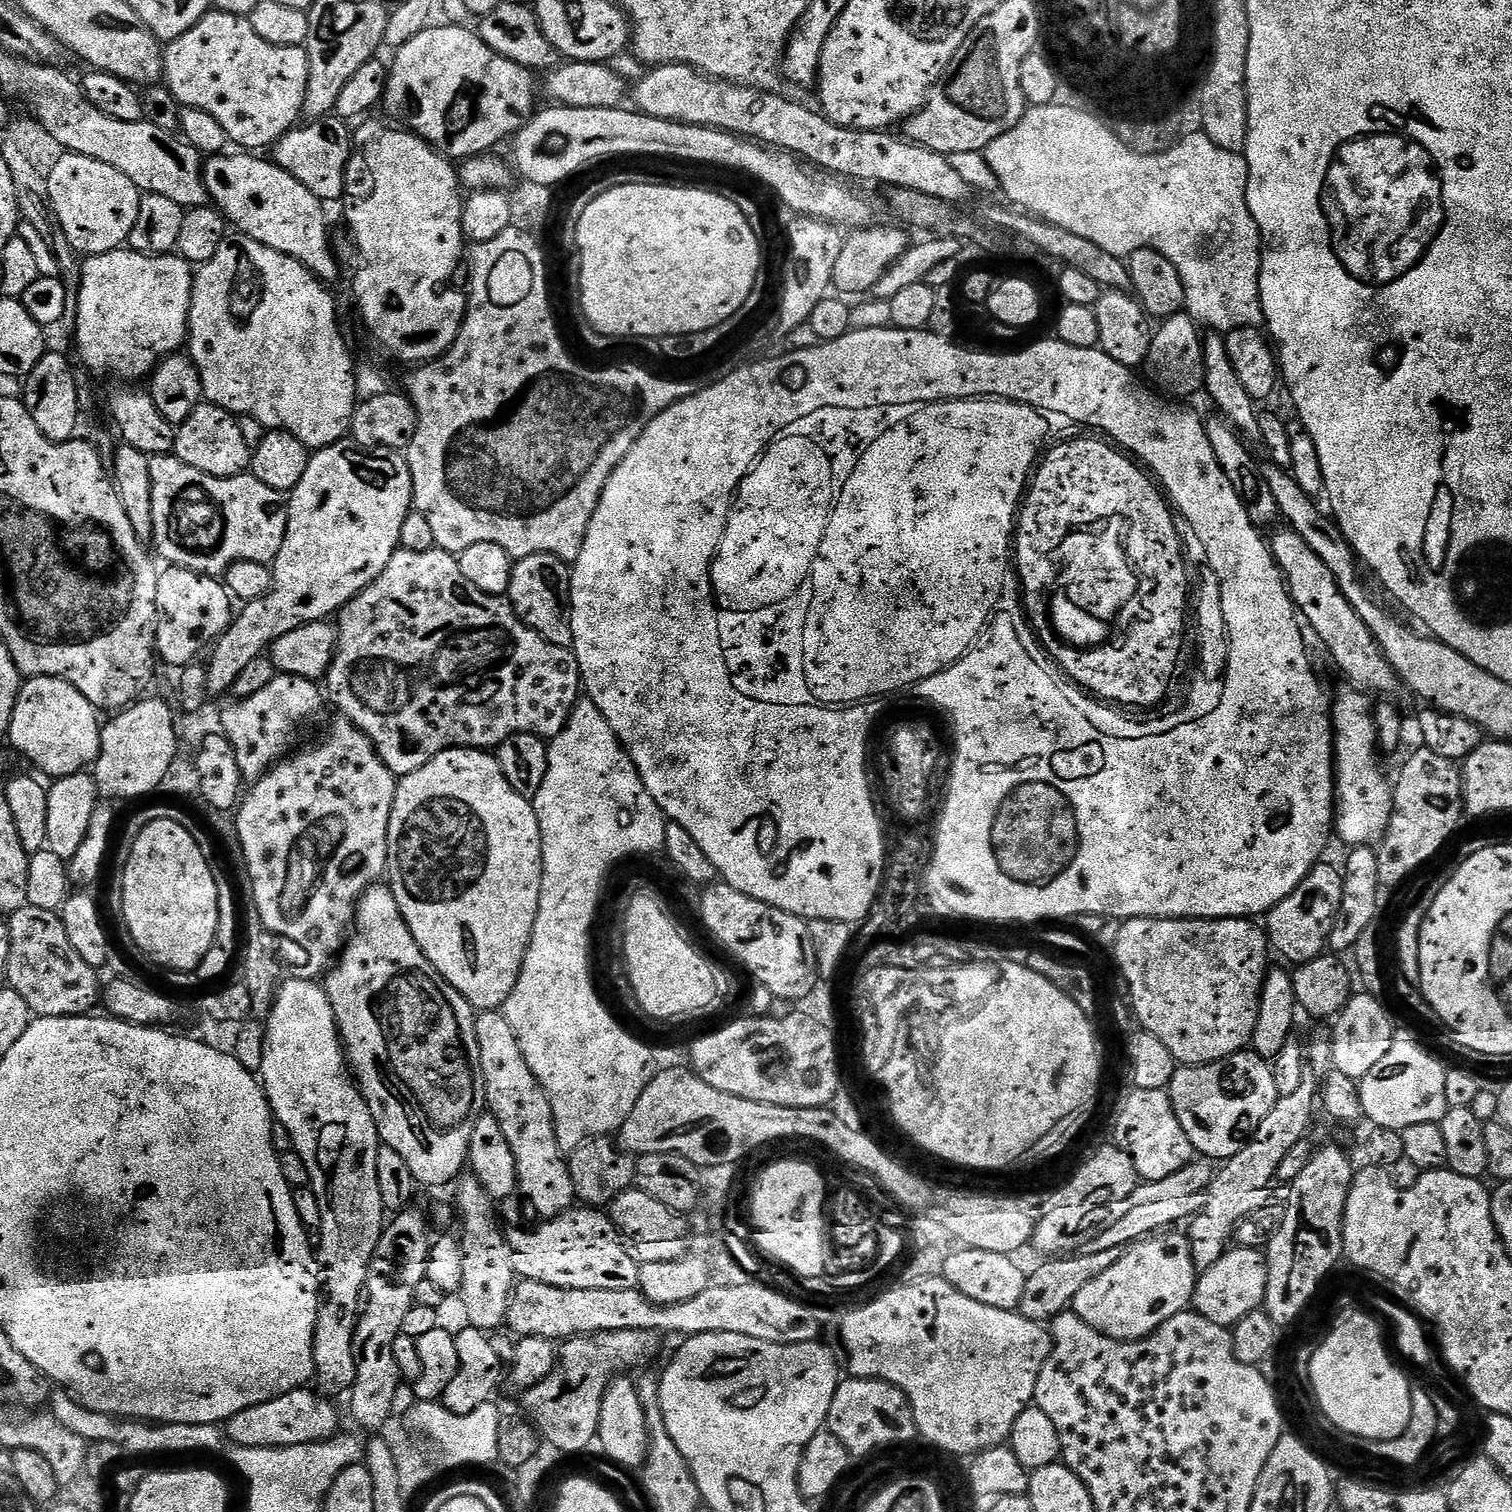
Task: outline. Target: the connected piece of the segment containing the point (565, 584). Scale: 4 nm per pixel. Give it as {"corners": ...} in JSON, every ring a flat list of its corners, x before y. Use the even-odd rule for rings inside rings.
{"corners":[[530,554,513,563,507,599,516,615,529,628,554,642,554,646,572,647,572,626,566,622,571,594,572,578,569,565,554,554]]}

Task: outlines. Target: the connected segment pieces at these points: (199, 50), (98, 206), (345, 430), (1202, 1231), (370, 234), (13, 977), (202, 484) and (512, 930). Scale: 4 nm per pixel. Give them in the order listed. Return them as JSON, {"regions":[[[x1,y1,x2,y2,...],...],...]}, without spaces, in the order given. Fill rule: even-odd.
{"regions":[[[209,11,208,15,202,17,200,21,190,30,186,30,186,34,182,34,176,40,167,41,164,53,164,74,163,83,170,90,173,101,177,105,184,108,197,108,206,114,210,114,210,118,214,118,214,122,218,122,218,126,222,126,222,130,226,130,229,141,233,145,237,144,240,150,260,150,256,148,271,149,277,140,282,139,287,132,297,127,298,121,303,113,303,102,306,101,306,84,310,73,310,66,307,60,307,50,304,46,295,48,294,46,274,46,270,42,266,42,266,38,258,38,254,26,243,16,235,16,234,14,226,14,225,12]],[[65,151,57,155,53,166,48,170,48,197,52,203,52,213,62,226,70,246,77,254,85,257,106,254,121,247,127,241,130,230,134,230,134,222,138,222,138,206,141,191,114,166,106,166,106,162,98,162,98,158,86,158,77,152]],[[239,234,225,235,218,246,218,254,210,258,210,262,199,265,192,282,192,305,188,315,187,351,196,364,198,374,202,378,204,400,225,408,233,416,249,416,258,418,265,429,279,430,294,434,309,450,328,448,331,444,339,444,349,435,352,415,356,412,358,397,356,394,356,364,348,353,348,344,340,333,340,324,336,321,336,304,327,292,325,285,302,262,282,254,278,250,270,250,270,246,262,246,262,242,254,242,254,238]],[[1306,1066,1302,1070,1302,1082,1298,1082,1298,1090,1294,1090,1294,1094,1280,1096,1270,1114,1262,1118,1244,1149,1219,1165,1203,1197,1204,1205,1201,1206,1196,1221,1186,1228,1197,1269,1214,1266,1214,1262,1218,1262,1218,1258,1222,1258,1228,1251,1237,1225,1259,1208,1262,1204,1260,1195,1274,1184,1278,1166,1282,1166,1282,1158,1286,1158,1286,1154,1290,1154,1290,1150,1294,1150,1294,1146,1301,1144,1307,1137,1304,1135,1312,1124,1312,1111,1315,1108,1317,1111,1318,1074]],[[371,120,364,122,369,124,361,123,357,132,355,129,352,156,344,171,344,216,360,251,360,269,352,280,352,292,369,334,394,359,407,366,419,366,448,352,464,324,465,293,451,288,448,279,466,256,462,226,466,196,457,165,449,157,403,126]],[[27,903,18,911,7,917,10,934,10,954,8,955,7,983,22,998,26,998,28,1009,37,1017,41,1016,82,1016,93,1011,92,1008,102,1000,101,973,74,950,70,943,70,934,66,934,66,926,60,912,40,910,38,906]],[[175,454,153,456,150,459,150,486,154,494,154,526,152,540,155,551,160,551,159,559,169,565,200,572,204,576,220,578,229,564,239,560,249,560,259,564,271,565,282,542,286,538,288,510,281,493,270,490,251,474,218,478,186,466]],[[447,748,446,751,440,752,434,758,430,758,430,762,426,762,426,766,422,766,418,770,414,770,410,774,399,777,396,785,396,793,394,794,394,810,390,810,390,830,388,831,388,871,387,879,390,881,390,887,394,898,398,902,398,910,402,910,402,918,406,922,406,926,410,926,410,934,414,934,414,938,418,942,418,946,426,954,426,958,430,958,430,962,434,967,444,975,446,982,450,982,450,986,454,986,454,990,458,990,458,994,462,994,462,998,466,998,473,1009,476,1010,500,1010,503,1009,506,998,510,998,510,990,514,990,514,986,518,982,518,974,522,970,522,962,526,958,526,950,532,941,534,934,534,922,538,918,538,898,542,894,542,834,538,826,538,818,536,811,532,809,531,799,522,794,518,794,518,790,514,790,514,786,510,786,510,782,506,782,506,774,502,774,502,766,497,762,495,755,491,751,482,748]]]}

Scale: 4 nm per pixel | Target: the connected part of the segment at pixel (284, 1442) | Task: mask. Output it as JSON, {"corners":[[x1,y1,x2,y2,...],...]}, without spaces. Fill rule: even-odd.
{"corners":[[307,1387,296,1388,270,1402,250,1406,250,1410,242,1410,242,1414,234,1414,234,1418,226,1421,227,1439,238,1448,285,1448,331,1440,341,1431,340,1416,332,1405,335,1403,315,1391,308,1391]]}

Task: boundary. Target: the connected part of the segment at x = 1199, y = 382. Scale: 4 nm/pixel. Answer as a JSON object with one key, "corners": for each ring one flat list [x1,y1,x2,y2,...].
{"corners":[[1179,312,1161,321,1152,335,1150,350,1144,359,1142,370,1155,387,1166,388,1165,393,1178,400,1186,400,1204,388,1205,366,1203,341,1198,338,1199,325,1187,312]]}

